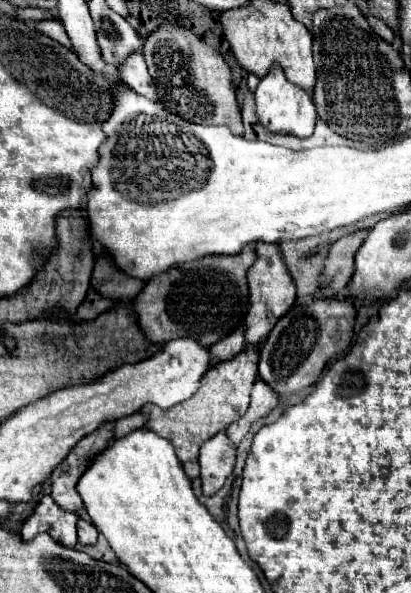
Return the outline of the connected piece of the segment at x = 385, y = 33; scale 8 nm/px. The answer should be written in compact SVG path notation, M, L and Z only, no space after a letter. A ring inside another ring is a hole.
M367 16L367 20L369 20L369 26L375 30L375 34L379 34L385 42L393 42L393 32L391 32L391 28L385 24L385 22L381 22L379 18L373 18L373 16Z

